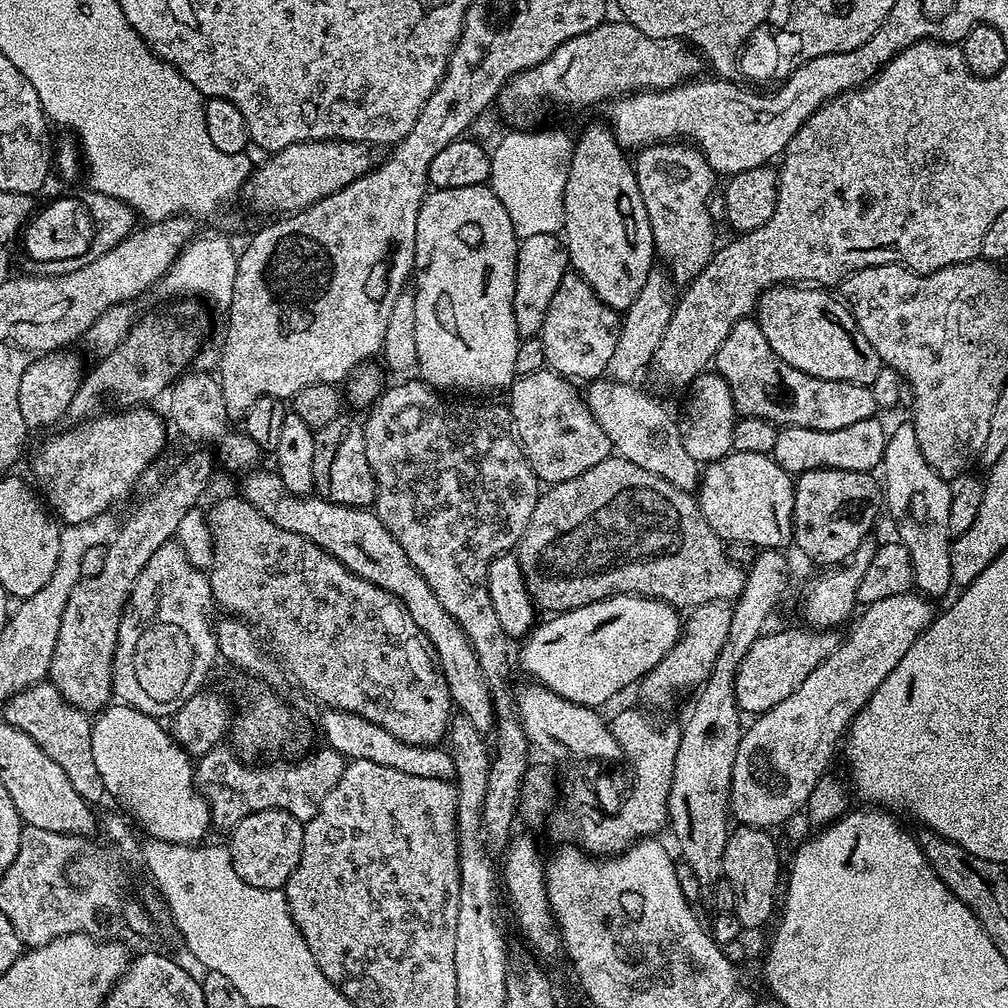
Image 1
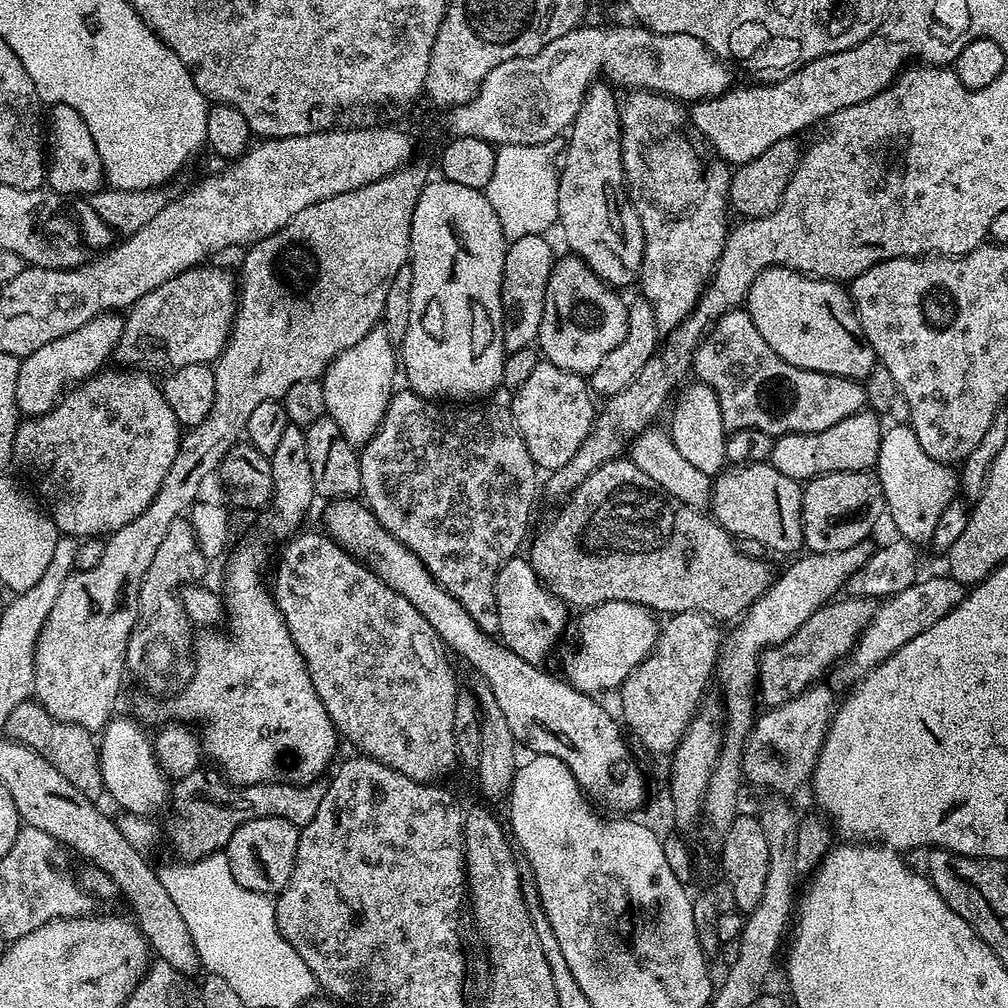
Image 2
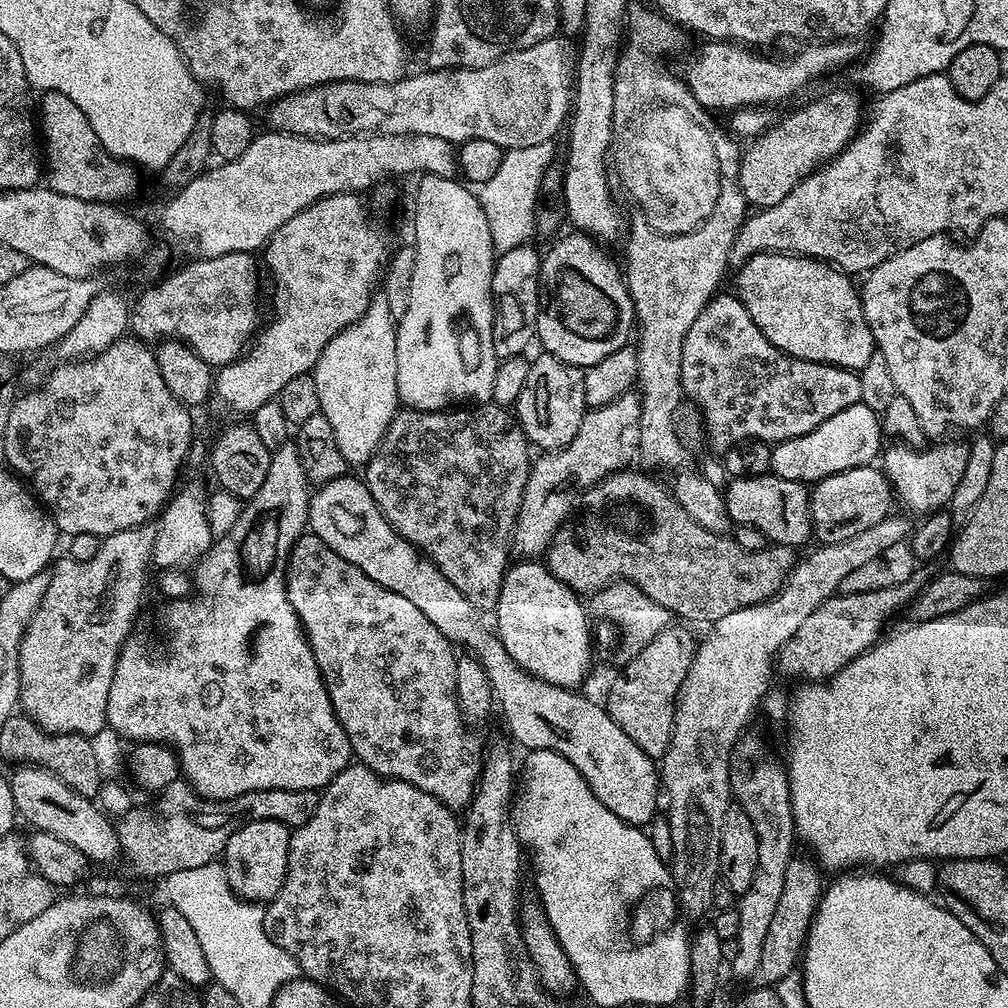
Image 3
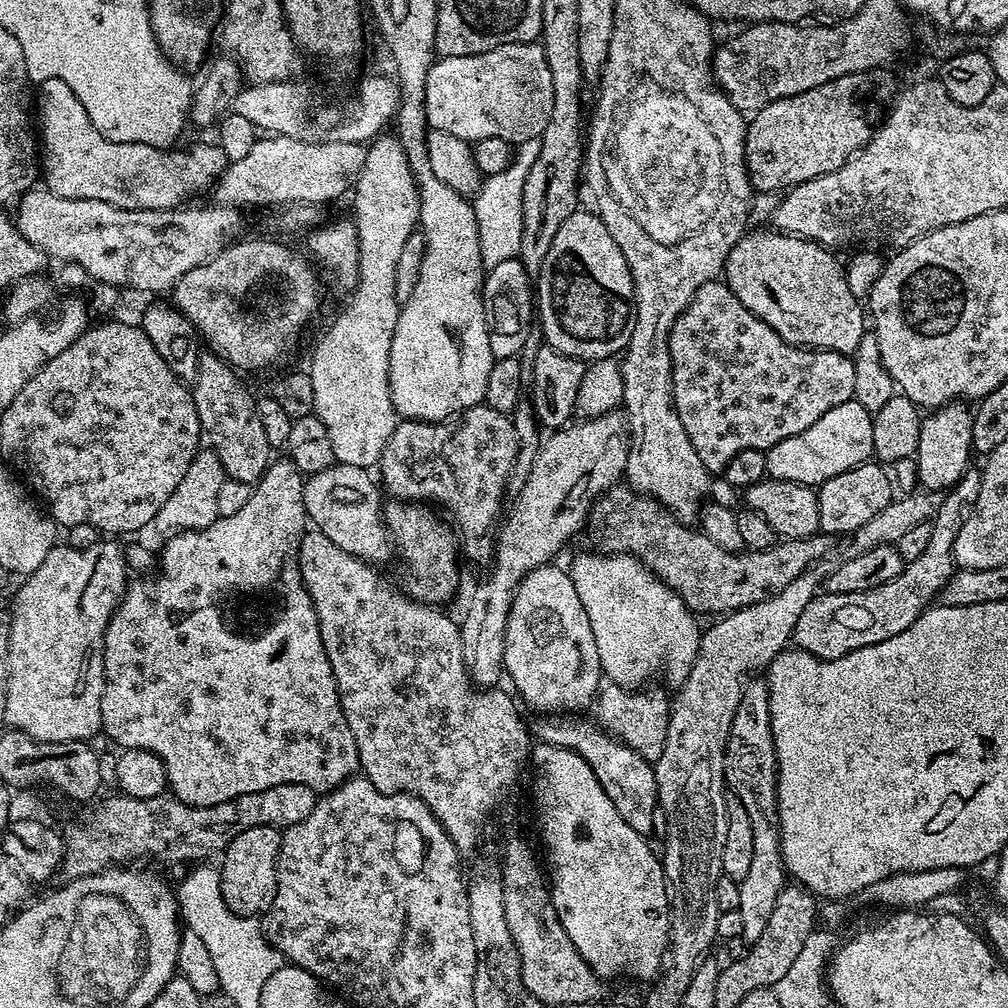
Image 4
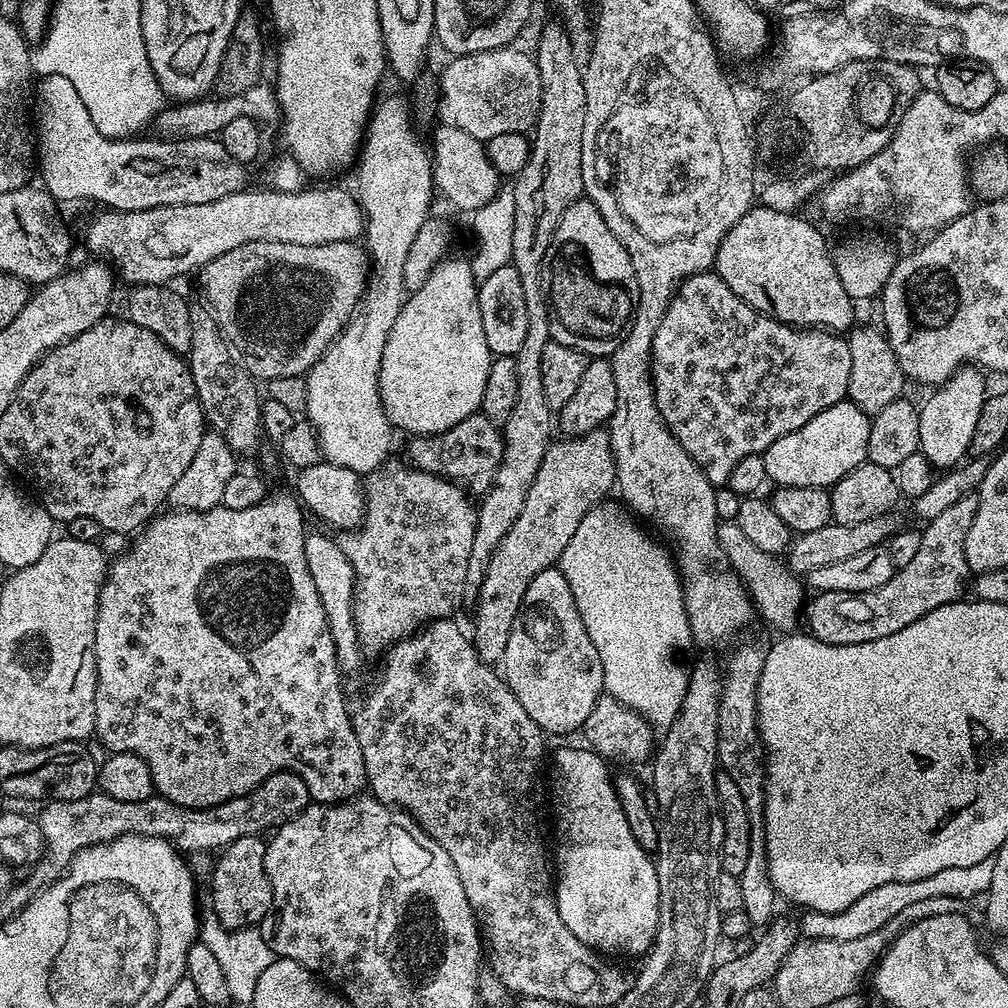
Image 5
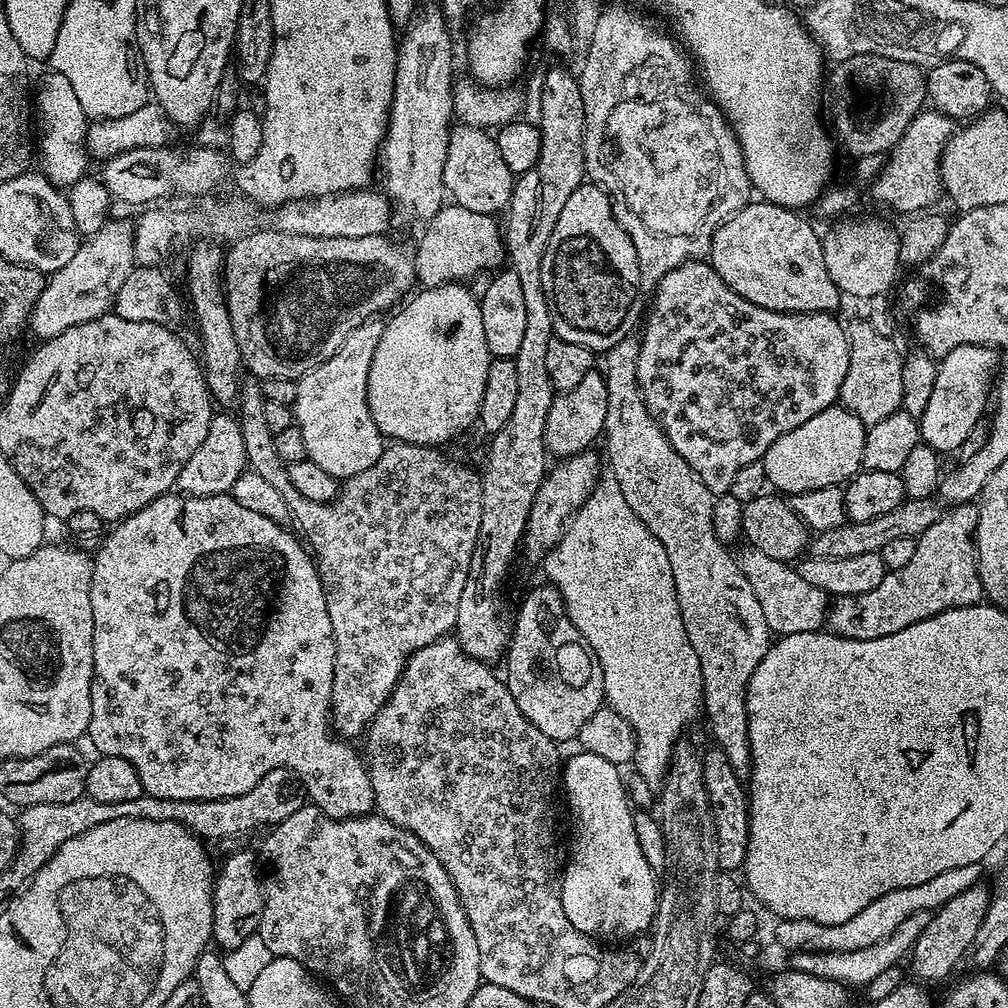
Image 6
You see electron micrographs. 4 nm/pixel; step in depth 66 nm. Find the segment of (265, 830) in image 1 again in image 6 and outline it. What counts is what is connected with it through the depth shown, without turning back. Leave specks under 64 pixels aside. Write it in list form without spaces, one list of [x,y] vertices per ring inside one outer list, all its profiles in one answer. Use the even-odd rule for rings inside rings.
[[[232,852],[224,860],[224,865],[219,865],[214,876],[212,886],[212,938],[211,943],[225,953],[233,952],[246,938],[257,935],[264,913],[264,886],[261,873],[258,871],[258,860],[255,855],[248,852]]]

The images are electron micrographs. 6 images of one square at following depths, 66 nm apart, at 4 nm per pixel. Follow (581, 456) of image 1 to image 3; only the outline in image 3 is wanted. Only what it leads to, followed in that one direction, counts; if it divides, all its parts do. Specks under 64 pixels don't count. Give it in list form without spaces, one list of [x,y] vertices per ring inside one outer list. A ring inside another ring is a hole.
[[[540,354],[530,363],[530,375],[526,377],[526,386],[522,386],[522,394],[518,394],[514,415],[529,445],[536,447],[537,444],[540,450],[555,450],[566,447],[570,438],[578,434],[578,426],[582,426],[587,408],[584,369]]]

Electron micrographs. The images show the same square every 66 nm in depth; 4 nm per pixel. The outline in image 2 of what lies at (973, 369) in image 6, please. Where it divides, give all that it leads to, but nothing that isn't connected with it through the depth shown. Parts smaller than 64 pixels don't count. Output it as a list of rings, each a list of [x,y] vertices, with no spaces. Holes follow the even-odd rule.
[[[904,426],[881,431],[874,475],[884,491],[887,515],[892,515],[892,524],[900,531],[897,533],[917,546],[927,545],[934,534],[934,526],[938,526],[938,518],[942,518],[942,510],[957,499],[957,469],[930,458],[930,454],[918,446],[918,438],[911,427]]]

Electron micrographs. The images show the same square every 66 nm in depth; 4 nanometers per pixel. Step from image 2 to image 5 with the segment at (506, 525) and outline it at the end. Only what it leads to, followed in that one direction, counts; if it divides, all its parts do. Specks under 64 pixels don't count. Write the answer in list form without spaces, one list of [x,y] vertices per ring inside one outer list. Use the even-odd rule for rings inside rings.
[[[483,412],[462,418],[458,426],[439,432],[437,436],[414,436],[407,441],[408,456],[413,468],[420,468],[435,476],[444,476],[472,494],[483,494],[490,490],[494,474],[502,462],[504,434],[501,425],[490,422]]]

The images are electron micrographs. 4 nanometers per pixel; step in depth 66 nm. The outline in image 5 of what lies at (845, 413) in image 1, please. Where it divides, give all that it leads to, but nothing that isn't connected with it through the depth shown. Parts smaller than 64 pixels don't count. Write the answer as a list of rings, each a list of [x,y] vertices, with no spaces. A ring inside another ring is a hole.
[[[709,270],[687,276],[680,283],[662,322],[658,322],[658,330],[654,334],[652,343],[650,367],[654,398],[666,426],[672,431],[674,438],[678,438],[682,450],[686,450],[686,454],[690,454],[690,458],[694,458],[694,462],[700,467],[702,474],[706,474],[708,481],[713,486],[724,486],[728,483],[730,470],[734,470],[734,466],[738,466],[738,462],[742,462],[742,458],[761,455],[770,445],[778,442],[778,438],[798,430],[798,426],[806,426],[806,422],[810,422],[810,418],[814,418],[814,414],[822,414],[822,410],[834,406],[839,400],[847,397],[850,386],[850,346],[843,335],[834,332],[794,328],[791,324],[778,323],[774,318],[770,318],[766,314],[754,310],[746,302],[742,302],[742,298],[738,298],[738,294],[734,294],[734,290],[730,290],[730,286],[726,286],[726,282],[722,282],[722,278],[717,276],[715,271]]]

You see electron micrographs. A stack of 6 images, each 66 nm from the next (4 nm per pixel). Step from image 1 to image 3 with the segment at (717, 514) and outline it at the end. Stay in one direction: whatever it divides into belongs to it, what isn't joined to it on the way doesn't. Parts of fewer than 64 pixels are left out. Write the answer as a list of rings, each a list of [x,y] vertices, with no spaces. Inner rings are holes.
[[[775,474],[766,476],[738,476],[727,481],[723,489],[728,516],[733,525],[756,528],[772,544],[799,549],[800,544],[813,539],[810,518],[810,495],[805,485]]]

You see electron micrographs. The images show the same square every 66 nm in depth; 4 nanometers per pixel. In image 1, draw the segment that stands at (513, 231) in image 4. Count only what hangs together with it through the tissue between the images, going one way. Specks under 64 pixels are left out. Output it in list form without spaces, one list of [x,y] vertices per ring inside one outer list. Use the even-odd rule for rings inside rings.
[[[512,130],[495,149],[491,149],[492,192],[506,206],[517,237],[559,233],[564,226],[564,191],[572,157],[573,137],[564,132]]]

